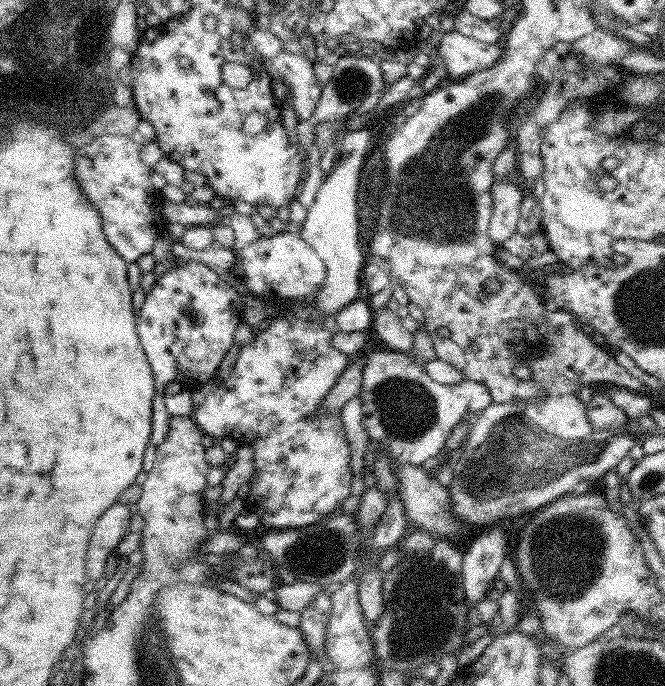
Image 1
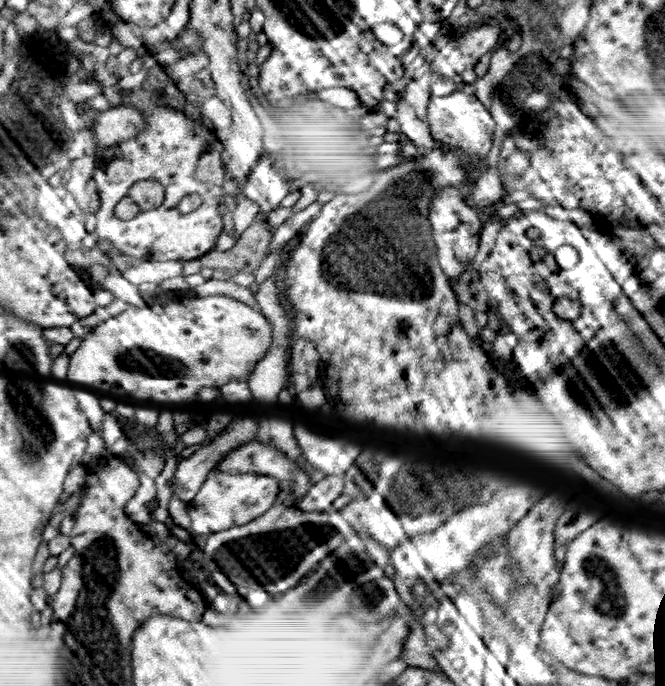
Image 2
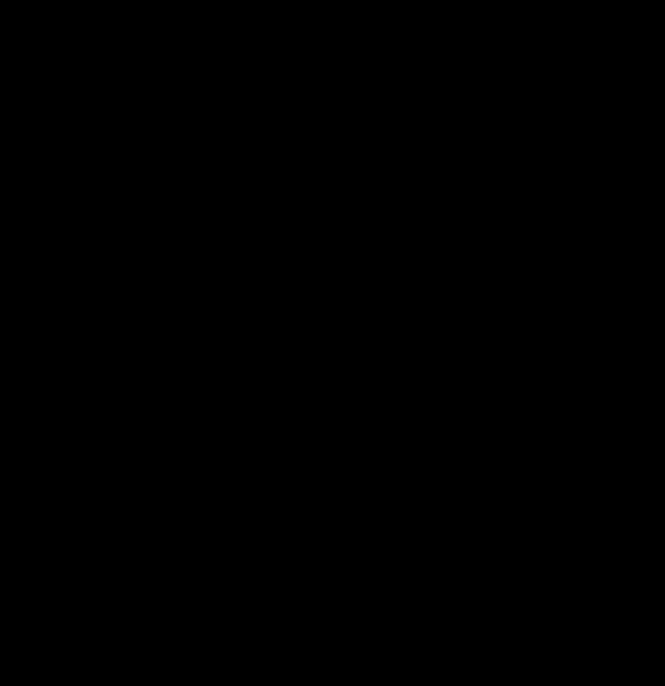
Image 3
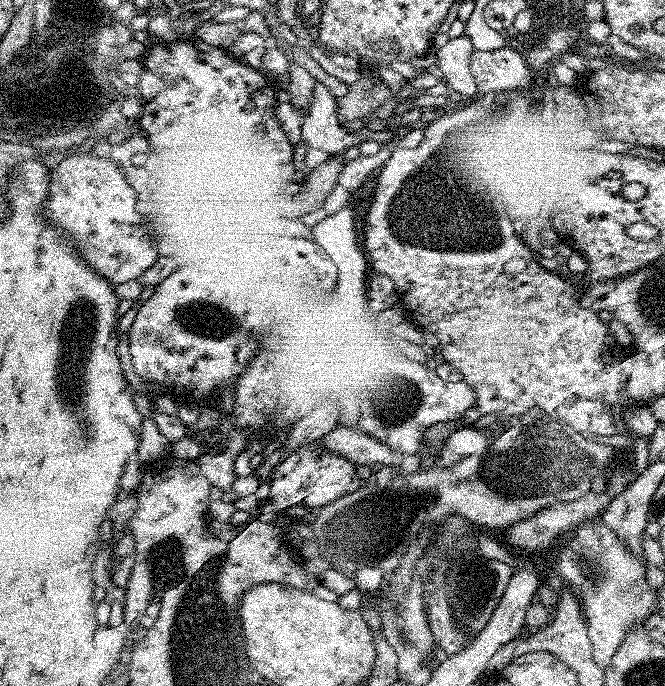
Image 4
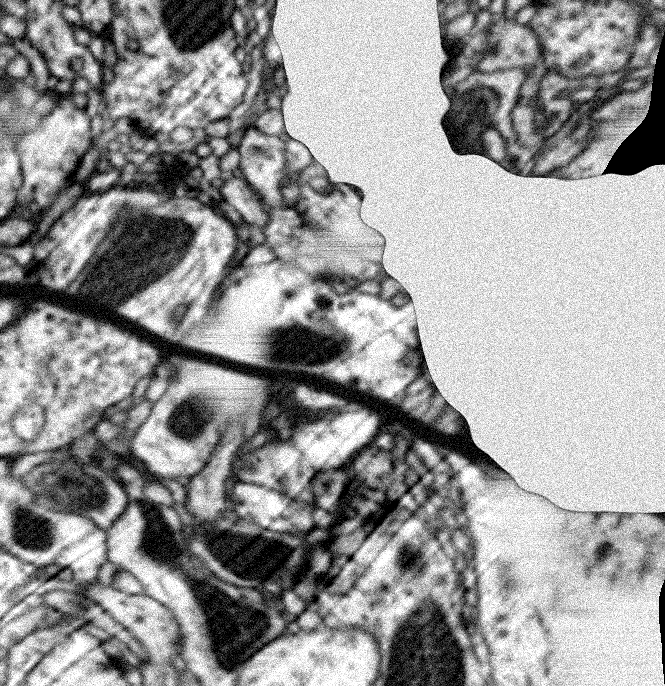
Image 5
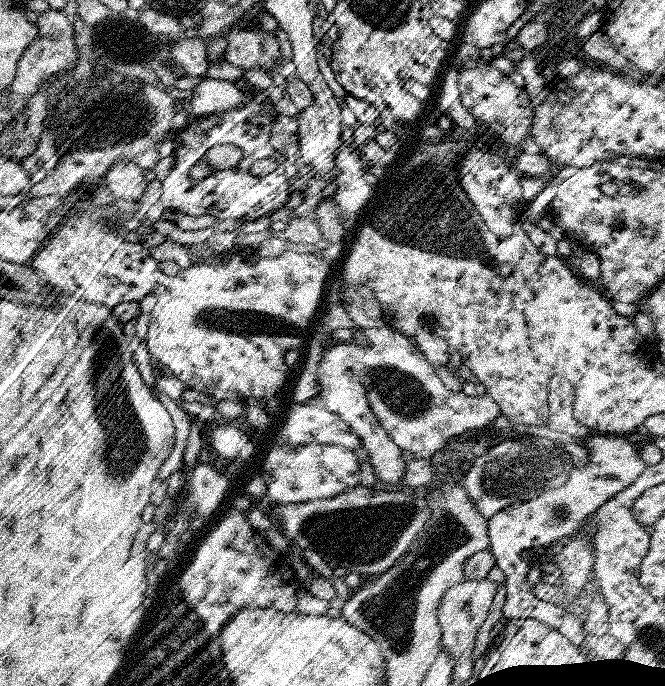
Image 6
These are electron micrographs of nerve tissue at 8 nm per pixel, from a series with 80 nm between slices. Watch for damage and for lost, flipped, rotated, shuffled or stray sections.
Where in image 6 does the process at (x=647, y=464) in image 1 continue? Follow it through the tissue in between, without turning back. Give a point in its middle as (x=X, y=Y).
(x=655, y=501)

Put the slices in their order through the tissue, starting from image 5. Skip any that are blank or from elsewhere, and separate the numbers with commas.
5, 6, 2, 4, 1

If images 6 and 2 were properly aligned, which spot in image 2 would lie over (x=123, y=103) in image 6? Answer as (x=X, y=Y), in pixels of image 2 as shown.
(x=49, y=129)

